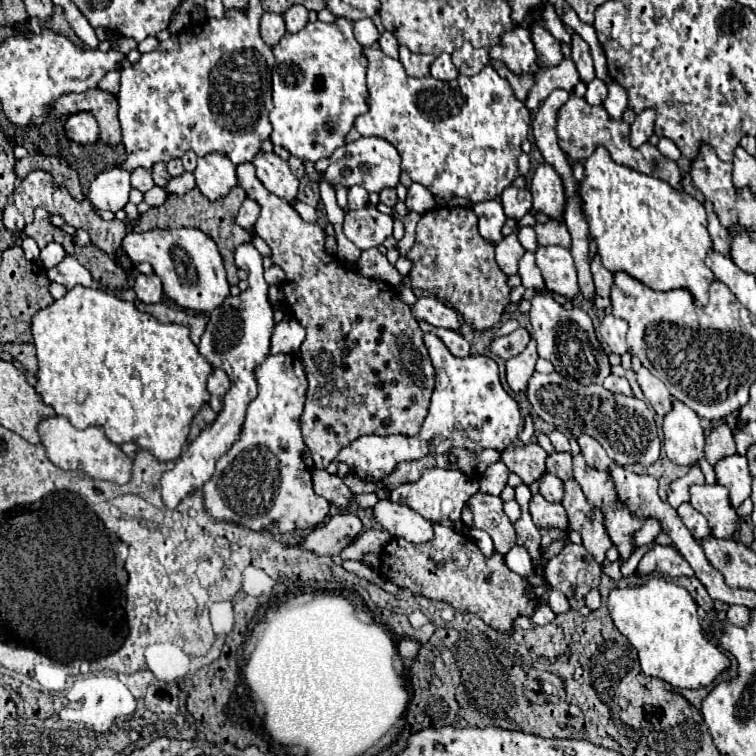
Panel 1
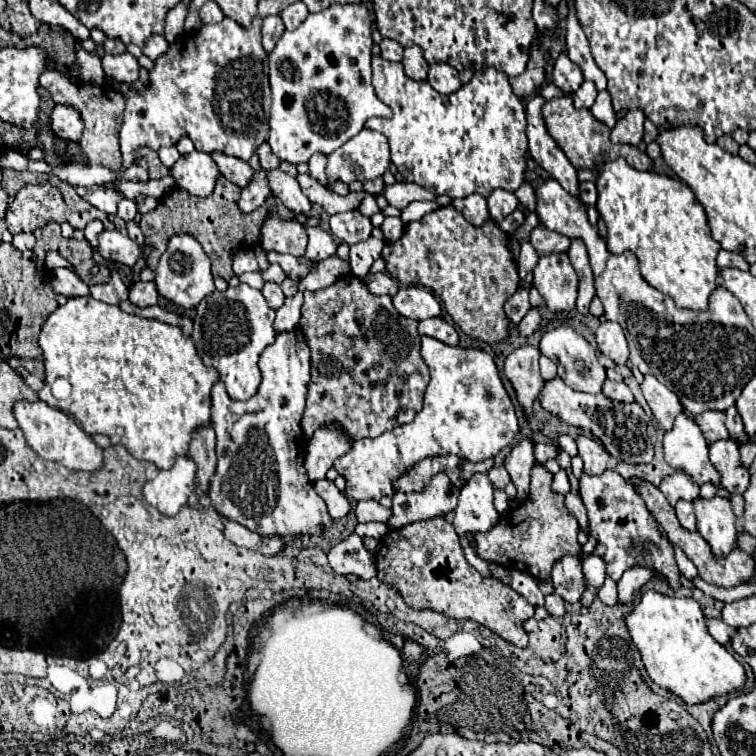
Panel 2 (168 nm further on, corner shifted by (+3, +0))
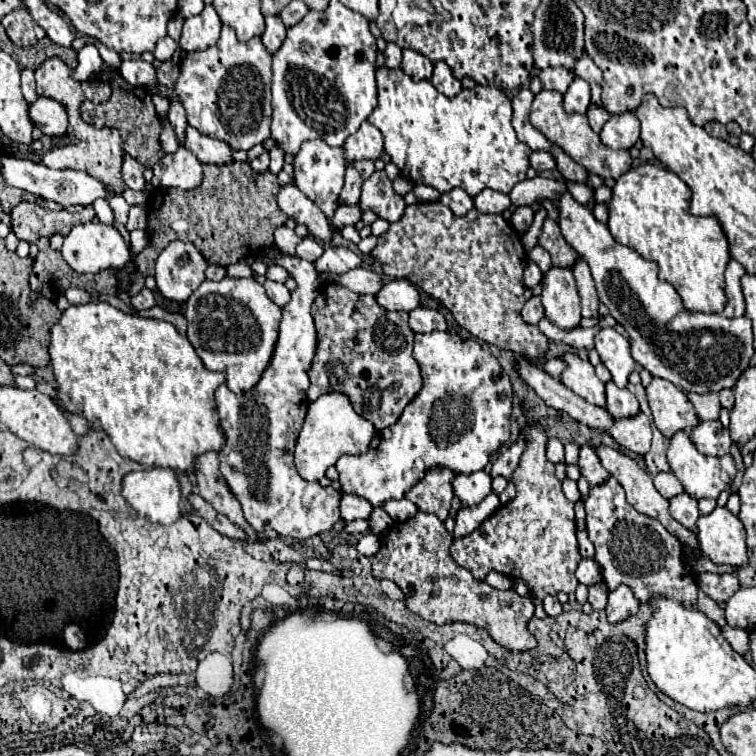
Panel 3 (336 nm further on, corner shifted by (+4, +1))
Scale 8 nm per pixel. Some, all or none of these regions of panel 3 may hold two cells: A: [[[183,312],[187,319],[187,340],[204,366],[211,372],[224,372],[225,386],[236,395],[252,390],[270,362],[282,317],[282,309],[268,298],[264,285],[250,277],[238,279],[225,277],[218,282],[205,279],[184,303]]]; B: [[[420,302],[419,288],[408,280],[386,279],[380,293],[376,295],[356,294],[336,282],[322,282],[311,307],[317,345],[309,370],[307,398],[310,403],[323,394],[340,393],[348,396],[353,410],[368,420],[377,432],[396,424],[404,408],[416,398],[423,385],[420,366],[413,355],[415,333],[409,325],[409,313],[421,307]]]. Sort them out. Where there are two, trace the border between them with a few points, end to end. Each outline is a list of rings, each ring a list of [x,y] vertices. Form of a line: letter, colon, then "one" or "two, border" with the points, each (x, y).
A: one
B: two, border (376, 295), (375, 299), (386, 309), (409, 312)

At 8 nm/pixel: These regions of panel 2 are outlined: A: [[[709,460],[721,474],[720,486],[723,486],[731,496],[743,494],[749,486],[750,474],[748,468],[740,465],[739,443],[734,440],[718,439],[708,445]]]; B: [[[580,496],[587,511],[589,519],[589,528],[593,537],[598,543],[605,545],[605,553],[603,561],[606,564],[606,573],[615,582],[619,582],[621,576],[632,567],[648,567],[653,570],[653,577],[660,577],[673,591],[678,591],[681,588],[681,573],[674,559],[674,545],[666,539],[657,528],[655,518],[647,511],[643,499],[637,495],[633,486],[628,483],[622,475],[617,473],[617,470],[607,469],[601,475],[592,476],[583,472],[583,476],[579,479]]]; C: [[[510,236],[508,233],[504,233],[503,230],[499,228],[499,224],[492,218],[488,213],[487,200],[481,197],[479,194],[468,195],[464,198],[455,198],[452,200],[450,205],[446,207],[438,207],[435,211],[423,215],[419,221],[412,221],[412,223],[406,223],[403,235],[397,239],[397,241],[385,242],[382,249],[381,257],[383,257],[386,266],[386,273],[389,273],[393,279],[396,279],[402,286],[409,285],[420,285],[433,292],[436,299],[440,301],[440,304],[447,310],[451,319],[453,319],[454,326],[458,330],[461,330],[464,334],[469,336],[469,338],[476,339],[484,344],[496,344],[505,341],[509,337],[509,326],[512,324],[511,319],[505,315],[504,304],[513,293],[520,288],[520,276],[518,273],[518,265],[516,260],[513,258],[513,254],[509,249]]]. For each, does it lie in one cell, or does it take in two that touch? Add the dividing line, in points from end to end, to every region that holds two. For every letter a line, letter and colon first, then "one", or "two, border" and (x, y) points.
A: one
B: one
C: two, border (450, 205), (475, 226), (485, 222), (489, 217)

